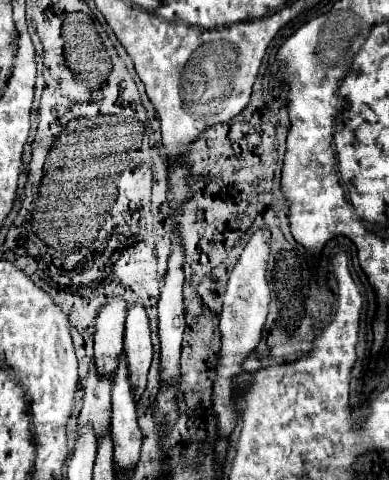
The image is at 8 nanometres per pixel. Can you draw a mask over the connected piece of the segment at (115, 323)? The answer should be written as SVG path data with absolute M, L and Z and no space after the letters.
M121 295L111 297L95 317L95 359L105 375L113 375L113 359L123 351L127 303Z

